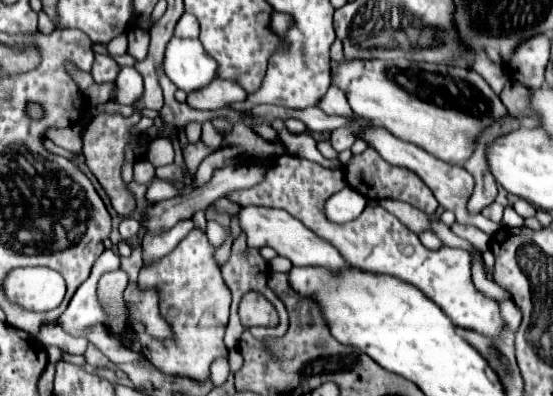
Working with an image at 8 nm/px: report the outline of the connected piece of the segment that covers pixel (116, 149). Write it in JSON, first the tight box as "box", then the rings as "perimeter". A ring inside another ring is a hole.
{"box":[83,112,141,214],"perimeter":[[[133,112],[133,116],[123,118],[121,114],[97,114],[91,124],[87,126],[83,134],[83,156],[89,166],[89,170],[95,174],[99,184],[107,190],[107,194],[113,200],[113,208],[119,214],[129,214],[133,210],[133,198],[125,188],[125,182],[121,180],[121,166],[123,166],[123,150],[125,146],[135,140],[129,136],[129,128],[137,124],[141,118],[139,112]]]}

